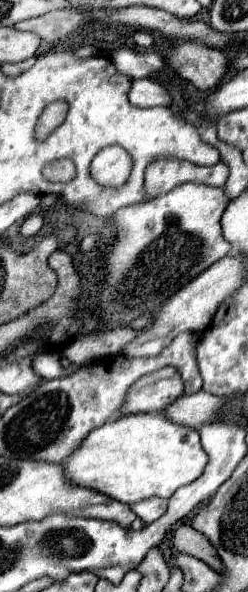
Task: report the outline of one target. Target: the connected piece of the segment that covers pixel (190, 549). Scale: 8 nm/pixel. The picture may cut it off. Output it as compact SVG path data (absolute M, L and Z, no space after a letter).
M180 525L176 531L172 531L172 545L186 555L192 555L204 563L208 563L214 571L222 569L220 557L216 553L216 549L210 545L210 541L198 533L196 529L192 529L190 525Z

